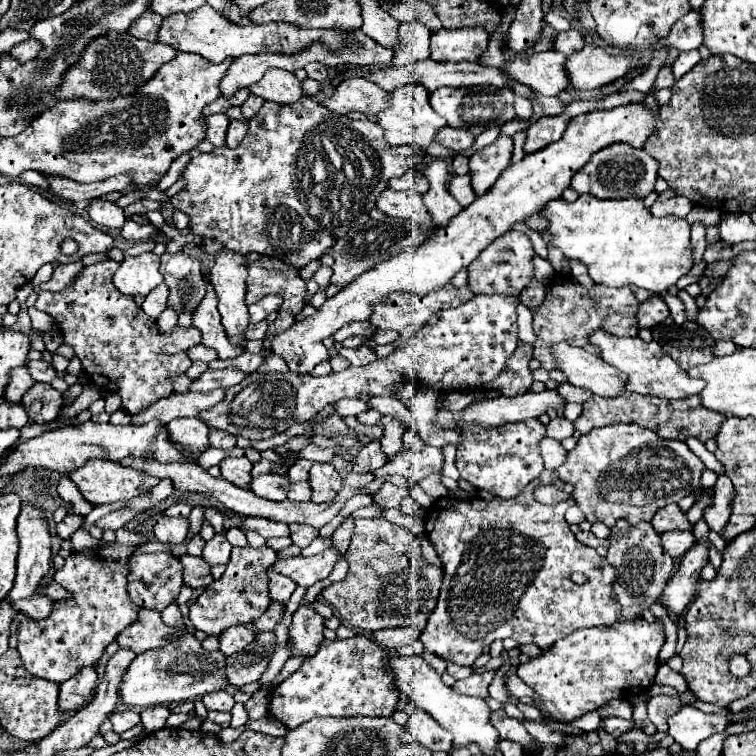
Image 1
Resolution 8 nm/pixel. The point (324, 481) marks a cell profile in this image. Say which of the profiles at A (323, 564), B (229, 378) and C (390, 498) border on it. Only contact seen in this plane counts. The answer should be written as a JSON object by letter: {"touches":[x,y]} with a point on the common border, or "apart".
{"A":"apart","B":"apart","C":"apart"}

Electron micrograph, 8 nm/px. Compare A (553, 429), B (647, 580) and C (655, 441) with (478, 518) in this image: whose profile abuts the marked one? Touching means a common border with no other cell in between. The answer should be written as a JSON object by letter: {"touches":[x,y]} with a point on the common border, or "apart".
{"A":"apart","B":{"touches":[612,587]},"C":{"touches":[564,481]}}

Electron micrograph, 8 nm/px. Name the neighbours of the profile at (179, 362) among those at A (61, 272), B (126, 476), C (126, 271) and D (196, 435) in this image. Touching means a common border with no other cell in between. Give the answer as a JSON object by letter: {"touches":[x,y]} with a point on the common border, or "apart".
{"A":{"touches":[64,287]},"B":"apart","C":{"touches":[117,287]},"D":"apart"}

